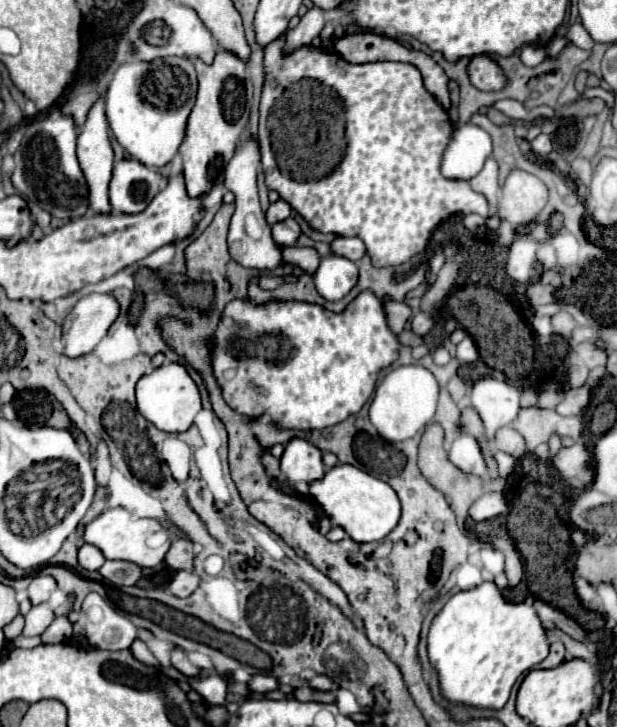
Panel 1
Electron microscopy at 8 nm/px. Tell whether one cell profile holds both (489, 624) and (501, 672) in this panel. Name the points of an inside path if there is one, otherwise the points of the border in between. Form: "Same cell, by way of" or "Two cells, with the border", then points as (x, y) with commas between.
Same cell, by way of (502, 668)

